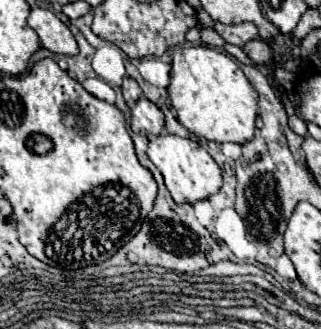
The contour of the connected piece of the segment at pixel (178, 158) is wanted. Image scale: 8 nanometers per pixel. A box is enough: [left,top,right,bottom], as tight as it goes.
[146,134,222,204]

